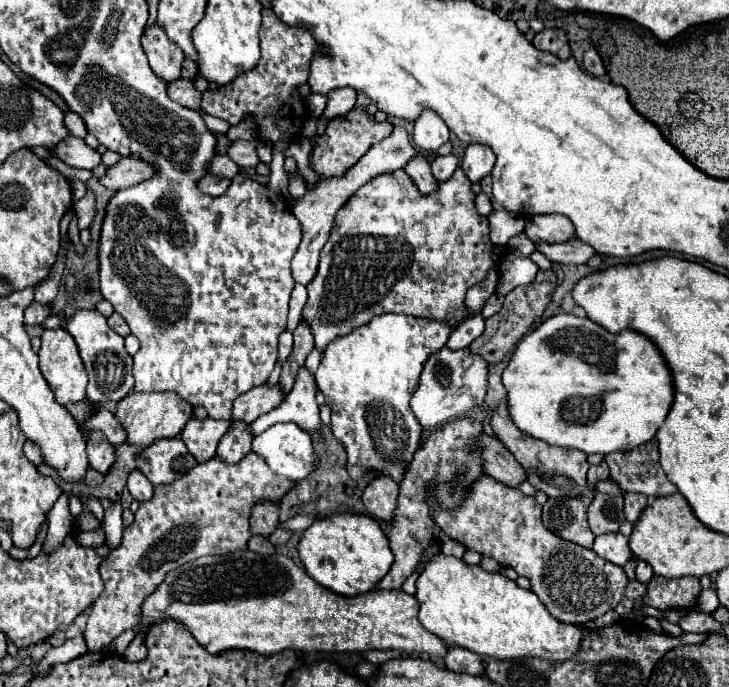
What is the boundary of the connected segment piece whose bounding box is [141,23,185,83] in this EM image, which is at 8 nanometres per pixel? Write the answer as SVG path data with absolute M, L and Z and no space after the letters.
M149 25L141 37L141 43L149 57L149 65L155 73L159 73L167 83L181 77L181 63L185 55L179 45L167 39L161 25Z

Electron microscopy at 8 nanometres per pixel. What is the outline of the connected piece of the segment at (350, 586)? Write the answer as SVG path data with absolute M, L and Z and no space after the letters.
M333 513L333 517L317 519L303 531L297 551L309 577L333 593L345 597L371 591L373 585L379 583L383 575L387 575L393 563L389 539L379 523L367 515L357 513Z

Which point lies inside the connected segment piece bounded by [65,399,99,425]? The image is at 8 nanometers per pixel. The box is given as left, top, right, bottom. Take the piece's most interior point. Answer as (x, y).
(81, 411)

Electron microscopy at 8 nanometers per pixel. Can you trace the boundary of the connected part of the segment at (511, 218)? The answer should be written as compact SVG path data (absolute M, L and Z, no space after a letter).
M497 211L497 223L489 223L491 227L491 241L495 245L507 245L507 241L519 235L525 227L521 215L511 215L509 211Z

